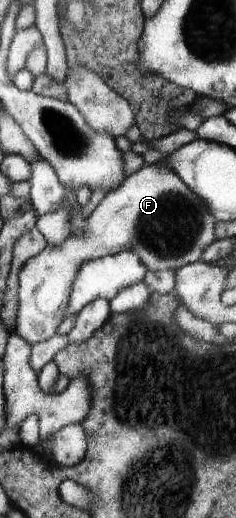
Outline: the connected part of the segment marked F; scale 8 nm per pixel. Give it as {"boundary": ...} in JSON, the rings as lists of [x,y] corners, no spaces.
{"boundary":[[[162,160],[150,161],[142,170],[131,174],[124,186],[105,196],[99,207],[88,217],[90,228],[85,238],[75,235],[68,238],[61,248],[47,246],[43,253],[30,259],[20,275],[20,314],[16,333],[32,346],[39,345],[55,337],[66,318],[72,291],[78,271],[87,260],[109,257],[125,250],[140,253],[147,267],[157,270],[180,270],[201,261],[210,245],[218,239],[217,228],[220,222],[211,206],[199,195],[169,164]]]}

